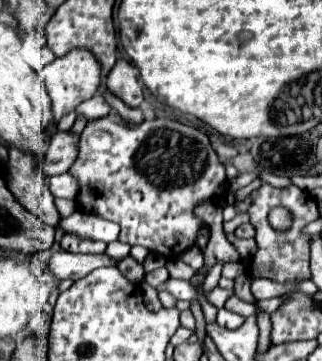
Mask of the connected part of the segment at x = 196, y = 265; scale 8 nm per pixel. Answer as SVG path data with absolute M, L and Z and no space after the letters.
M192 247L192 249L186 249L186 253L182 253L182 261L188 263L194 271L198 271L204 265L204 255L198 247Z

